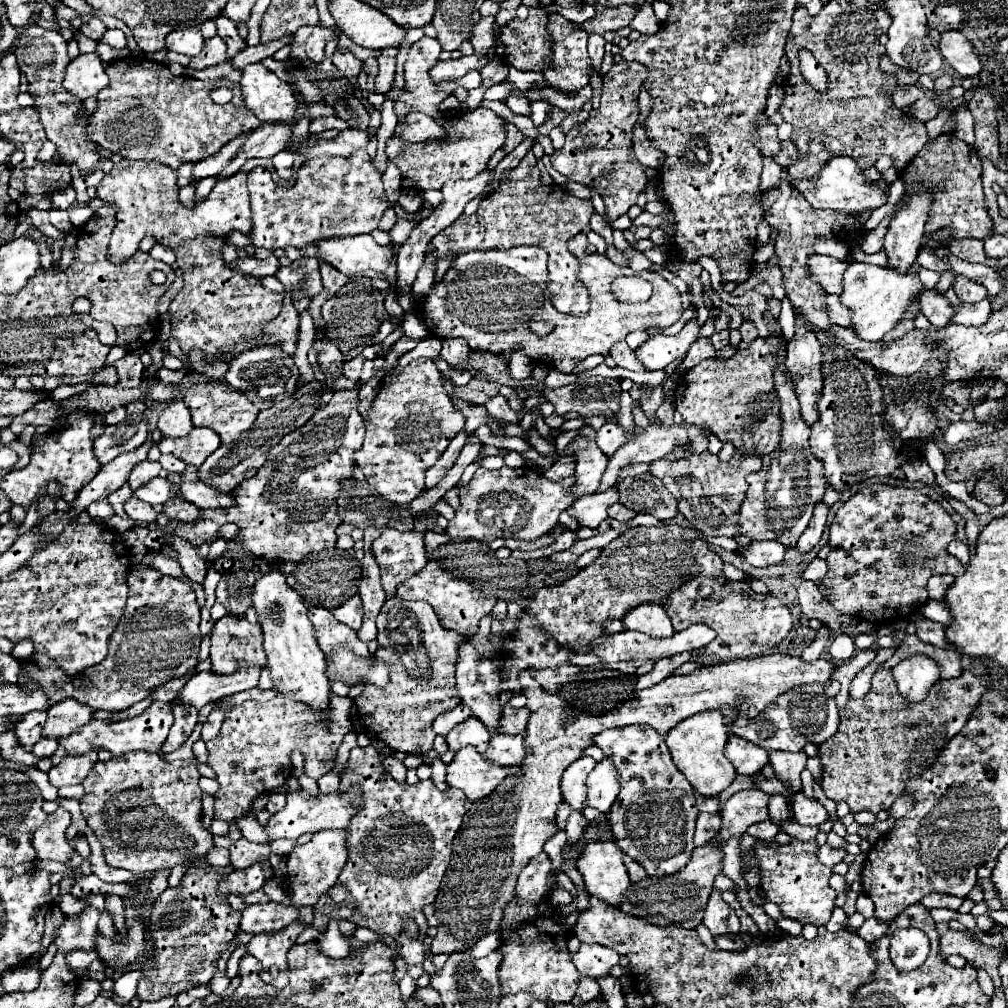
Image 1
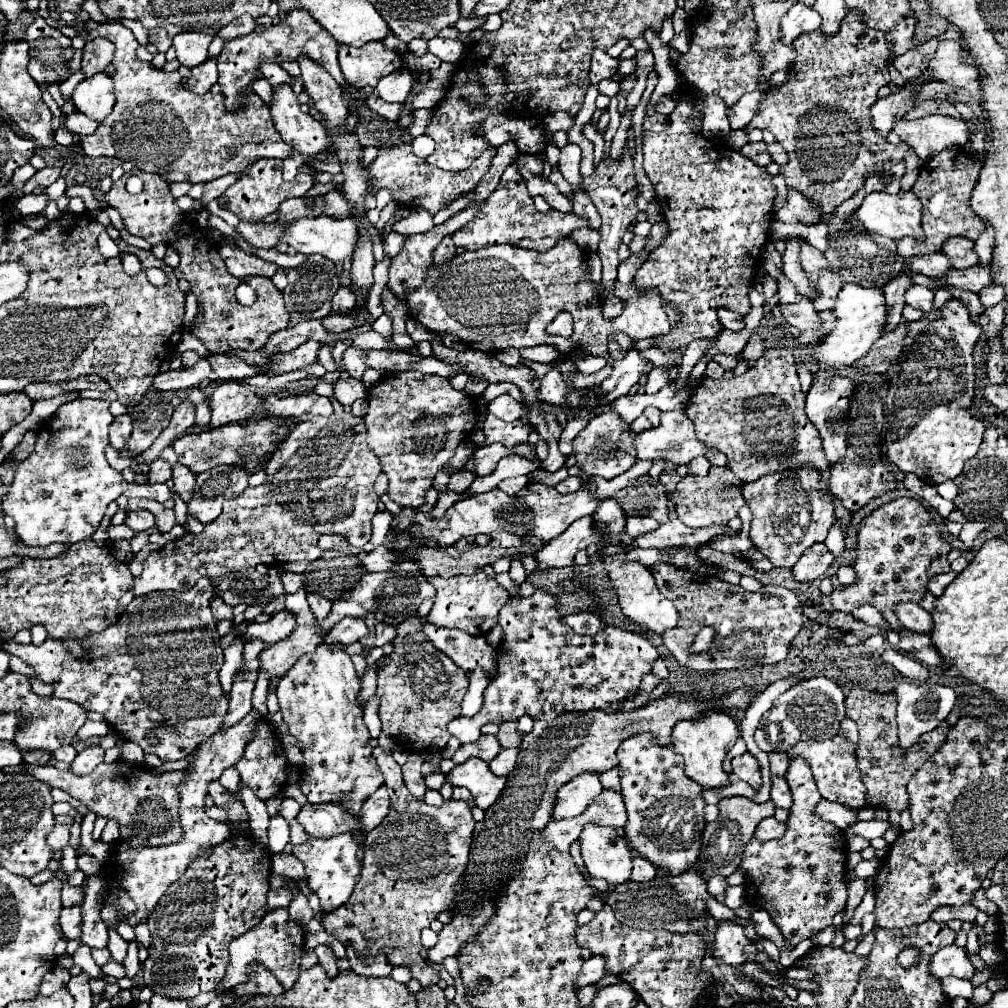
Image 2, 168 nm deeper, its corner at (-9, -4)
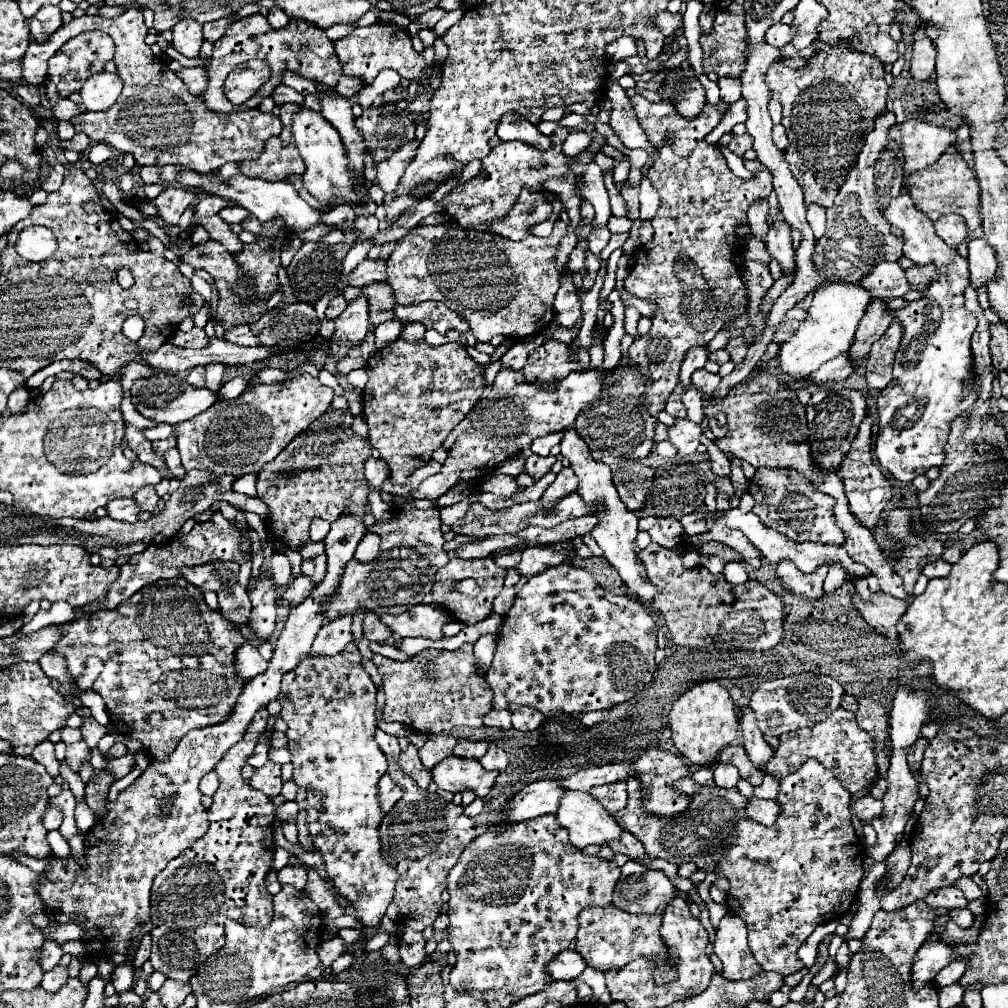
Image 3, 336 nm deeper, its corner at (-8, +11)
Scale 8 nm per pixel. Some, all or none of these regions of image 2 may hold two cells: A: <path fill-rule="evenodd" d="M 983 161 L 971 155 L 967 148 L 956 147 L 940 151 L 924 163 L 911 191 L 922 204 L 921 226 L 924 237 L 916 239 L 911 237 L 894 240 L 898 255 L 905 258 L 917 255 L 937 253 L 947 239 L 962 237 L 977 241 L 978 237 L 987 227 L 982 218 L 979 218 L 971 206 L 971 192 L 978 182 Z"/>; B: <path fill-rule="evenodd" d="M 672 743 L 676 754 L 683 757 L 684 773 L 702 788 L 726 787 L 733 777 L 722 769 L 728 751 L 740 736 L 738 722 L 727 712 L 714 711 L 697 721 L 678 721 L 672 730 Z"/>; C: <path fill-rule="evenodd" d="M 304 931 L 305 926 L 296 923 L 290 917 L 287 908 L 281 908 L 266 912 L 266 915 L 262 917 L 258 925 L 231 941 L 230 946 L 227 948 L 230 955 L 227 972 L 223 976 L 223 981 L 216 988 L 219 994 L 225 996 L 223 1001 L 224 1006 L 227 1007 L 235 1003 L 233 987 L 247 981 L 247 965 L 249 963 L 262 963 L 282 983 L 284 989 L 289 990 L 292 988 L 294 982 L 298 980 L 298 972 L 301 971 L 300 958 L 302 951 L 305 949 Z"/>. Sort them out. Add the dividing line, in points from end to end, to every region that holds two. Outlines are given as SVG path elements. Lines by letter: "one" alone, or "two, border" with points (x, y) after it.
A: one
B: one
C: one

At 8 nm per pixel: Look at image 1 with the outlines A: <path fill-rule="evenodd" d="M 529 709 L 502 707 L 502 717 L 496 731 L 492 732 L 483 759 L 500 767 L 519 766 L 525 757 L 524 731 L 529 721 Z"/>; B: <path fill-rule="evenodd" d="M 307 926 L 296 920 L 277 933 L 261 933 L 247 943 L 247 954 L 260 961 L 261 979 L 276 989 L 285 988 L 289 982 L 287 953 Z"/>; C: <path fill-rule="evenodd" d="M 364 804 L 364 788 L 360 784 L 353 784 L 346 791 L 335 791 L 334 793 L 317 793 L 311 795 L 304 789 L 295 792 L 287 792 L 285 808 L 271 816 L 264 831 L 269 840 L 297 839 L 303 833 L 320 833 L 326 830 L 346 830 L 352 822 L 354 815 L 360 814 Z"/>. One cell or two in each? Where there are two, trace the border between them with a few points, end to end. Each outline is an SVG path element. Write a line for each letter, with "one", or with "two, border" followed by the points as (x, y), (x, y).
A: two, border (495, 731), (520, 733), (522, 735)
B: one
C: one

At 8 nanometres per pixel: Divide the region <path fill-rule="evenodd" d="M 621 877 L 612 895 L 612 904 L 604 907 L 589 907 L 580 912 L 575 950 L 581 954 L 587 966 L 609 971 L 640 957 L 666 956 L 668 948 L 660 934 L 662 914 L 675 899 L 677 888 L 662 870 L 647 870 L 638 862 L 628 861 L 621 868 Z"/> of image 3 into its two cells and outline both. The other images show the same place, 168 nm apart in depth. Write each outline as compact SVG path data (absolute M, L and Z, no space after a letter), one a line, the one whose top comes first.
M628 861L612 895L612 903L630 914L664 914L675 899L677 888L662 870L647 870L638 862Z
M613 903L604 907L589 907L580 912L575 950L581 954L587 966L603 973L610 968L621 968L640 957L662 959L668 948L660 934L661 926L660 914L630 914Z

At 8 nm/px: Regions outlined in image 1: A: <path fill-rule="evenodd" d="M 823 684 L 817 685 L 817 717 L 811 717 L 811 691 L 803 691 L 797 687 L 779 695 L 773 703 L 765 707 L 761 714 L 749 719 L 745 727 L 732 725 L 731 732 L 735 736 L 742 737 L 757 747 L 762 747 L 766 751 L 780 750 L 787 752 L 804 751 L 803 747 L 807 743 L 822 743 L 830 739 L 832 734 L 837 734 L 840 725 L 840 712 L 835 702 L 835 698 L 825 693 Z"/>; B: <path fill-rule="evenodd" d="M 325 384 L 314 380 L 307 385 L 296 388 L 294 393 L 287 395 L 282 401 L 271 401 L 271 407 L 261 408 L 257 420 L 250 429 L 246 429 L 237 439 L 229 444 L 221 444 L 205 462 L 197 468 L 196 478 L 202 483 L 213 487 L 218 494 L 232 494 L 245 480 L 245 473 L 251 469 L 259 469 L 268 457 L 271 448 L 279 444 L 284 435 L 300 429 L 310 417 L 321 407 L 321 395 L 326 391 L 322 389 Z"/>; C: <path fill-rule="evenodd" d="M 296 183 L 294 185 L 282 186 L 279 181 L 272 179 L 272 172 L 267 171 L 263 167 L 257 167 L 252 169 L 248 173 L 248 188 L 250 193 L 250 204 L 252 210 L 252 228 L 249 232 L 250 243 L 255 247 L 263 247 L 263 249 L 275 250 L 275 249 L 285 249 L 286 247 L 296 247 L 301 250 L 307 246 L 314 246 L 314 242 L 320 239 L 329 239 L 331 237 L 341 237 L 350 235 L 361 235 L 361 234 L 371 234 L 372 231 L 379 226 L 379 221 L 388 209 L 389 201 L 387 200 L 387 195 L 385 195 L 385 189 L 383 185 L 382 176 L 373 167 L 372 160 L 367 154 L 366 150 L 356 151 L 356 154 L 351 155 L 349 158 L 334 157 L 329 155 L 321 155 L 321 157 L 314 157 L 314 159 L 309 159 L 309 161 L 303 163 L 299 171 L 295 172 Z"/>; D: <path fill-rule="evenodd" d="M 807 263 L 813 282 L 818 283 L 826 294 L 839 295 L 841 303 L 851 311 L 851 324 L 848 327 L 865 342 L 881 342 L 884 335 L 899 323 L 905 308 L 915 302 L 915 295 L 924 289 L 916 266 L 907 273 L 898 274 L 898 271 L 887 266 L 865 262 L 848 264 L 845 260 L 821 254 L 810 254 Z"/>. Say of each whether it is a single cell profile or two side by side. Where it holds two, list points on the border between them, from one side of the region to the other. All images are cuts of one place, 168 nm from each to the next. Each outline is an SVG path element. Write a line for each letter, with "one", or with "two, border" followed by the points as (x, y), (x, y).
A: one
B: one
C: one
D: two, border (848, 264), (841, 276), (840, 295)

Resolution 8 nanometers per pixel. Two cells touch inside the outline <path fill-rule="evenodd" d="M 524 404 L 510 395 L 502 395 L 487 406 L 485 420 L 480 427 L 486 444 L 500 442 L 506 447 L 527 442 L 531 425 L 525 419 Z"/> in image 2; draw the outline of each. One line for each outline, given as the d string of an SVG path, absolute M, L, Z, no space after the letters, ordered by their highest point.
M502 395L491 401L487 406L486 413L498 417L506 422L512 422L517 419L525 419L524 404L516 401L510 395Z
M486 413L485 420L479 426L484 431L486 444L500 442L506 447L512 447L517 443L527 442L531 428L528 422L526 419L506 422Z

